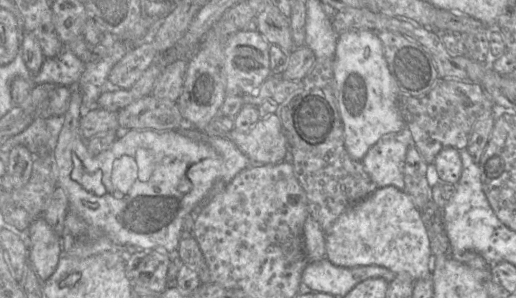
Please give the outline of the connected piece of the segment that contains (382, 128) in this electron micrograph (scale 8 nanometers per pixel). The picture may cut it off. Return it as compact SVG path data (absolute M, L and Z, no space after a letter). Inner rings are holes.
M368 29L348 30L339 34L333 61L334 93L343 123L345 148L350 157L362 161L367 151L381 138L406 128L399 106L398 85L384 57L383 45L377 32Z

